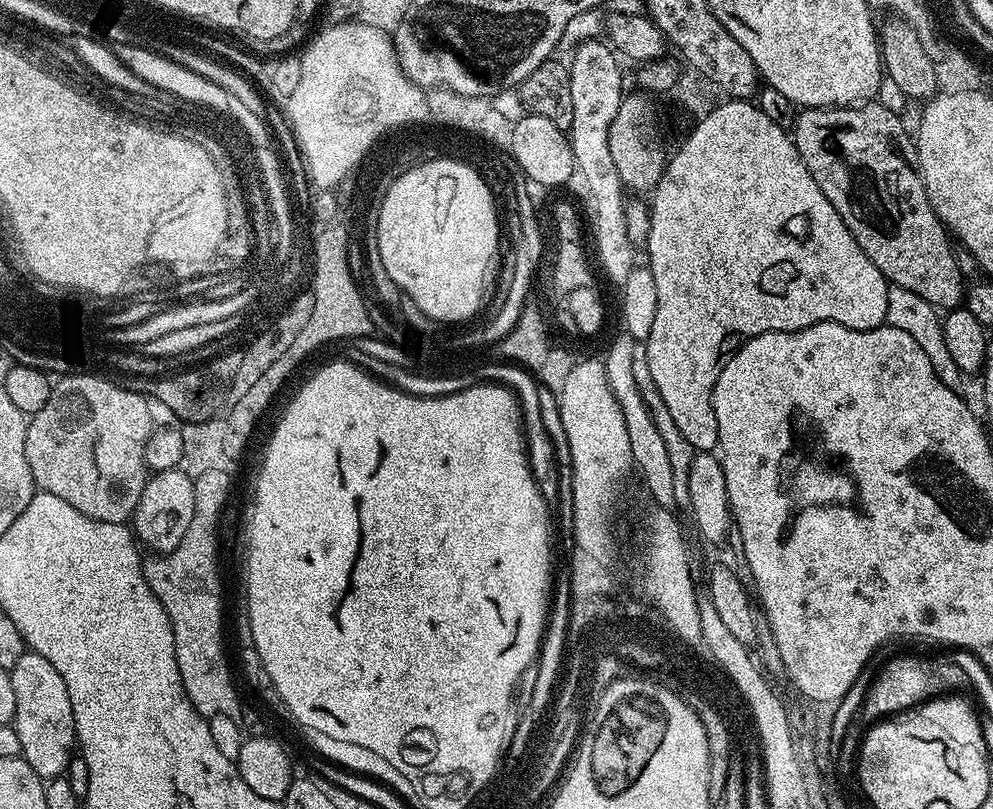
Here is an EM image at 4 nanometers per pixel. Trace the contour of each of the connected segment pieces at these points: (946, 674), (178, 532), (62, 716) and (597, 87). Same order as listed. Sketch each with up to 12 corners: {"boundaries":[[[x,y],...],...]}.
{"boundaries":[[[896,656],[858,715],[871,726],[969,683],[951,658]],[[151,473],[130,521],[137,541],[173,552],[194,522],[193,477]],[[42,654],[10,671],[23,760],[45,782],[77,742],[70,694]],[[583,39],[569,61],[572,157],[594,204],[613,287],[636,246],[609,146],[624,97],[621,61]]]}

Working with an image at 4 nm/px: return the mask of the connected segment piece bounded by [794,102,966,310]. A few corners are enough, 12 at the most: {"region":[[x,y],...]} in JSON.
{"region":[[886,105],[803,109],[806,170],[889,285],[966,281]]}

